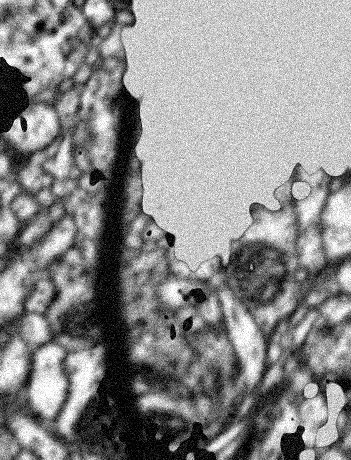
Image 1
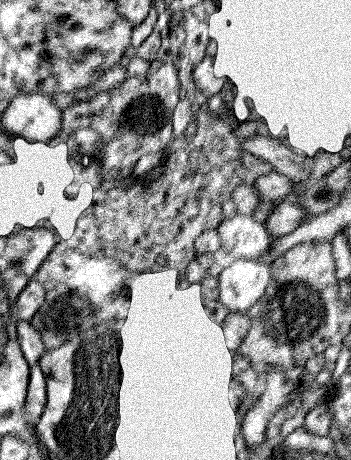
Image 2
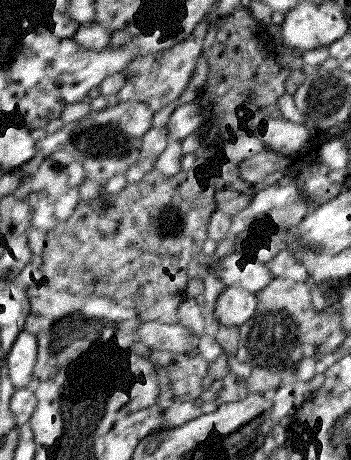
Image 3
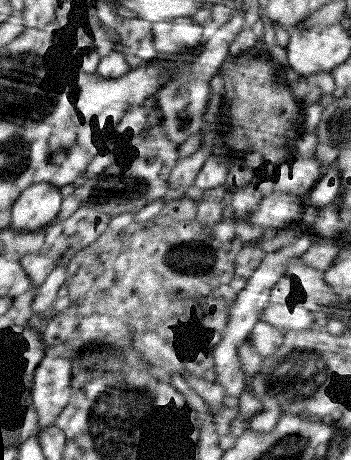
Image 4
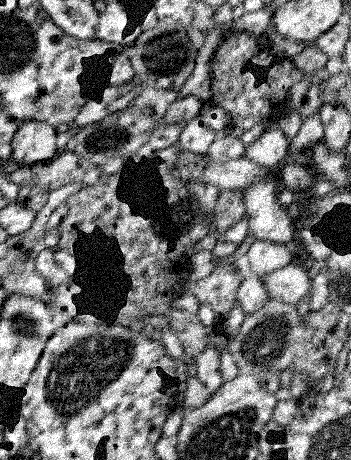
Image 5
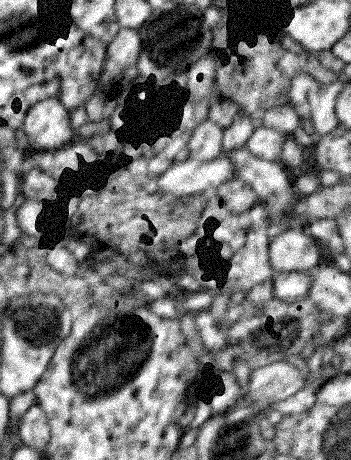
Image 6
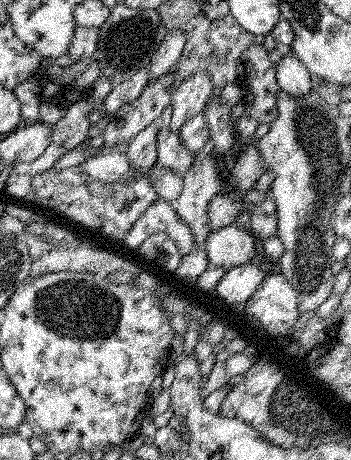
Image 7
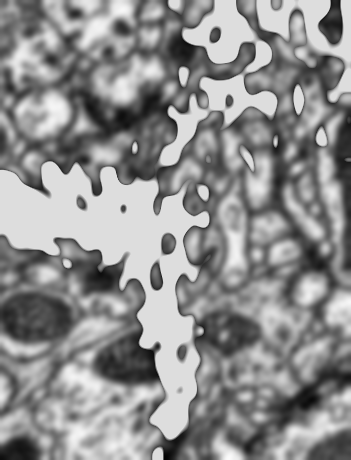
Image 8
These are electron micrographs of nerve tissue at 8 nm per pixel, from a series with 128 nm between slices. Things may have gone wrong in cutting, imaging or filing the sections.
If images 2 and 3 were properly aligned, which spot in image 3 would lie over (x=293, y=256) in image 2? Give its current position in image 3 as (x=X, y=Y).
(x=270, y=287)

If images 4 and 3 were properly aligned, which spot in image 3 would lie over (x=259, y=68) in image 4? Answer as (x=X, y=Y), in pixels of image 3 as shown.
(x=248, y=36)

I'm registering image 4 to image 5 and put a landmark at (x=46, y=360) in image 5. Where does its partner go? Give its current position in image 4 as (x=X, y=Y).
(x=84, y=396)

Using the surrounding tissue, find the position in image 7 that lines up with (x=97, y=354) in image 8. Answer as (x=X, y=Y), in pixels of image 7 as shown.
(x=46, y=298)

